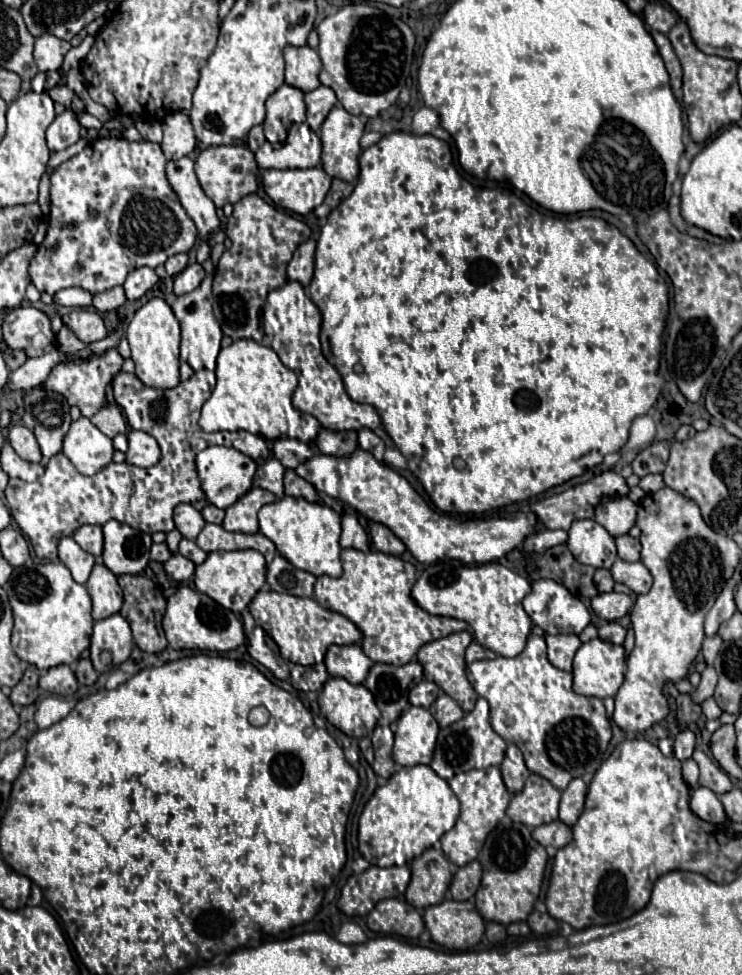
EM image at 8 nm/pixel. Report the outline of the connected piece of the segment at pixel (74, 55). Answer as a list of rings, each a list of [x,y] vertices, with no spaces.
[[[87,36],[79,46],[71,48],[67,54],[65,54],[65,60],[63,60],[63,74],[67,74],[71,68],[79,66],[79,62],[85,58],[85,54],[89,52],[89,48],[93,46],[95,38],[93,36]]]

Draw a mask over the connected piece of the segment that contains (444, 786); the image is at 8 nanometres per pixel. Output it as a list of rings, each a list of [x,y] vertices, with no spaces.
[[[411,766],[395,772],[385,786],[379,786],[371,800],[365,804],[359,818],[359,852],[369,864],[375,866],[402,866],[413,858],[421,856],[427,848],[431,848],[445,832],[449,832],[459,816],[459,800],[449,788],[449,784],[439,778],[429,766]]]

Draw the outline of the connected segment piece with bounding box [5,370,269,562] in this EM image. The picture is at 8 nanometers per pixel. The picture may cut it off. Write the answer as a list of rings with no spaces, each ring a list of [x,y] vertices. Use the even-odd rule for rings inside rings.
[[[119,370],[111,380],[116,403],[121,406],[131,428],[147,432],[156,439],[161,449],[161,458],[155,466],[145,470],[131,464],[113,462],[95,476],[83,478],[63,454],[55,454],[49,460],[45,474],[35,482],[11,478],[5,488],[5,498],[13,520],[17,522],[21,532],[29,536],[37,558],[49,562],[57,560],[57,544],[63,536],[71,536],[83,524],[103,526],[111,518],[125,522],[141,532],[171,532],[175,528],[173,508],[181,502],[195,502],[203,498],[195,470],[195,456],[207,446],[231,446],[255,460],[267,460],[269,446],[261,436],[237,430],[216,432],[212,440],[212,435],[205,434],[199,428],[199,410],[211,396],[215,384],[214,371],[200,370],[189,380],[179,382],[175,388],[157,390],[145,386],[135,374]]]

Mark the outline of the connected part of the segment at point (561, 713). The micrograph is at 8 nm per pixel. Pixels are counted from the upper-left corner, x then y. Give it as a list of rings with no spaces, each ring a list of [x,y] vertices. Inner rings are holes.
[[[529,634],[523,652],[513,658],[497,656],[493,660],[471,662],[467,666],[467,678],[469,678],[471,686],[475,688],[475,692],[489,702],[493,730],[507,744],[515,744],[523,752],[525,764],[531,772],[547,778],[559,790],[565,790],[573,778],[593,774],[601,766],[605,752],[607,752],[607,744],[611,740],[611,724],[605,714],[603,700],[579,696],[573,692],[573,676],[565,670],[555,668],[547,660],[547,646],[541,636]],[[507,718],[513,720],[511,726],[505,724]]]

